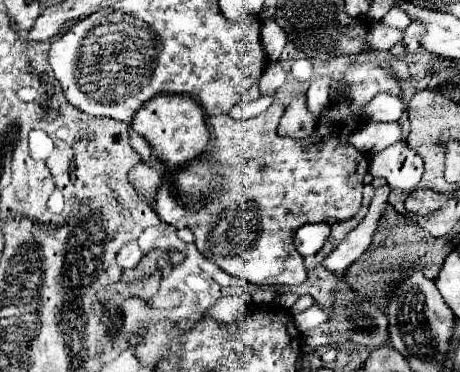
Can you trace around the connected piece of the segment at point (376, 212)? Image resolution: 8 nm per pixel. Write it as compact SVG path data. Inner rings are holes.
M384 185L380 189L376 189L376 195L370 203L370 209L366 213L366 217L362 219L362 223L352 229L346 239L324 259L324 267L328 271L334 271L336 275L342 275L372 243L372 235L378 227L378 221L384 213L384 207L386 207L386 201L388 201L388 195L390 195L390 187Z

